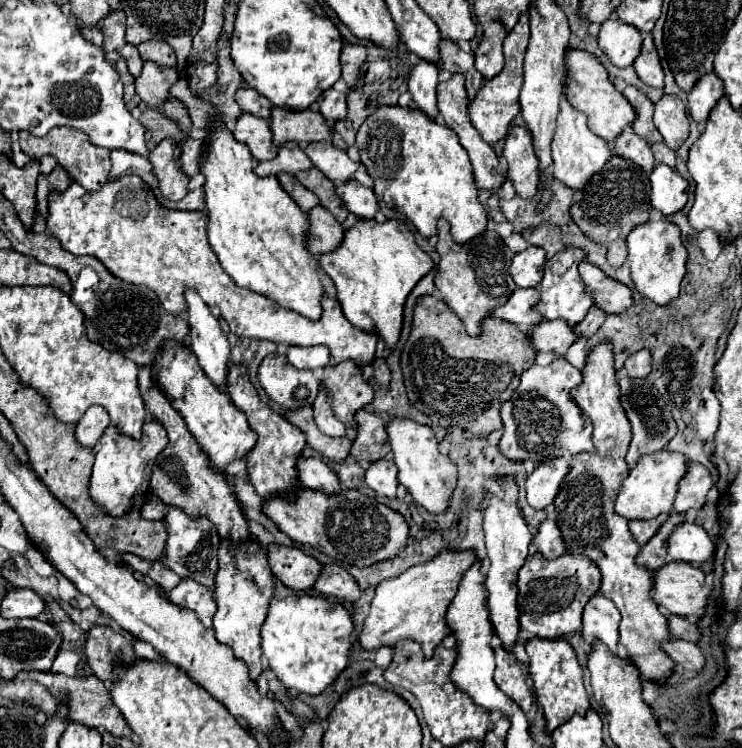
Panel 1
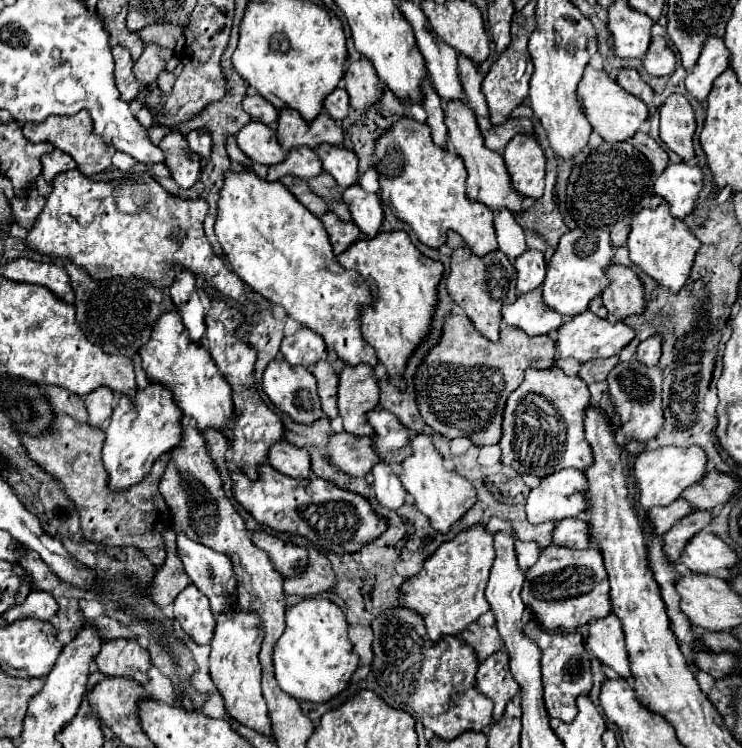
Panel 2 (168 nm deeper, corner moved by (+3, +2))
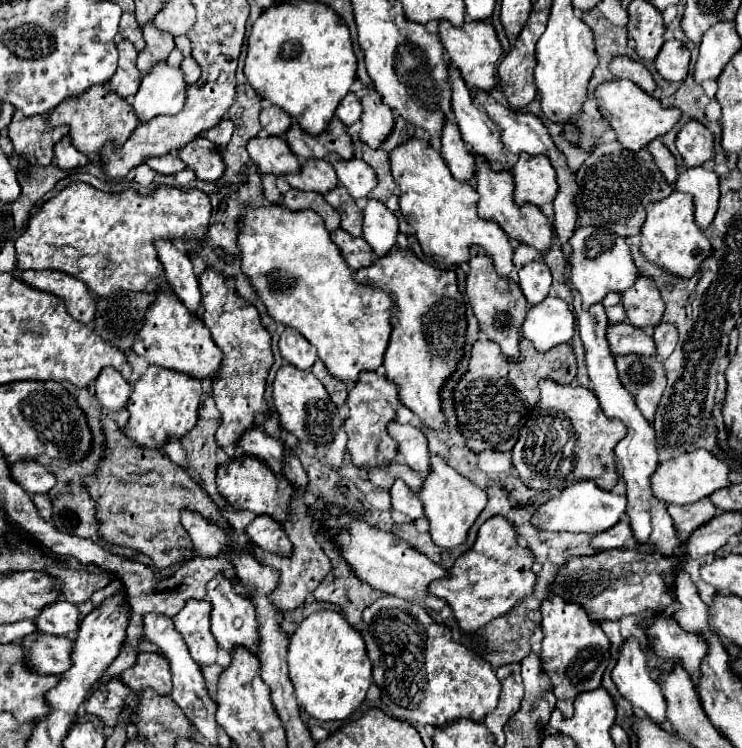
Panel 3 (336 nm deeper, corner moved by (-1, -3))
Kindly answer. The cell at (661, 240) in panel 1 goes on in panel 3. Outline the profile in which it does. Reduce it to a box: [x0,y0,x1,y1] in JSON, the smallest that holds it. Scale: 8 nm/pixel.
[641,190,711,278]

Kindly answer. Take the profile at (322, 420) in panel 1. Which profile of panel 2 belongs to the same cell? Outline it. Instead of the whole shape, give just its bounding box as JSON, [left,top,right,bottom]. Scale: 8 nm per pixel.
[313,359,339,421]

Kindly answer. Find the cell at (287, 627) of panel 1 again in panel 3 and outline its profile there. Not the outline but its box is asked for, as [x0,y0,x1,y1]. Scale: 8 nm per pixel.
[289,610,371,720]

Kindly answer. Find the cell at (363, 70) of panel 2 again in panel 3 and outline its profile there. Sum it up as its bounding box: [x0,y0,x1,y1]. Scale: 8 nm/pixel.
[361,88,393,150]

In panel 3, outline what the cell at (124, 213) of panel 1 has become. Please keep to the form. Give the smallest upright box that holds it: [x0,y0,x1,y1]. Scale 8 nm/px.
[15,182,211,296]

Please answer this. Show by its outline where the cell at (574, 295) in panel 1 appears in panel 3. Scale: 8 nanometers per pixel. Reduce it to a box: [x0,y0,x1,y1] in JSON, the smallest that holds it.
[567,226,639,306]

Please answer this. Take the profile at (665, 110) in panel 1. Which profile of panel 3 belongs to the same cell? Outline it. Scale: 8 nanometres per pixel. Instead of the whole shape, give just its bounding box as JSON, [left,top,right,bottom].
[677,120,715,168]

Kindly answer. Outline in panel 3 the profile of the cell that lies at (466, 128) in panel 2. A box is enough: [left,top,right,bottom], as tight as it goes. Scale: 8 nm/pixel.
[477,162,553,254]

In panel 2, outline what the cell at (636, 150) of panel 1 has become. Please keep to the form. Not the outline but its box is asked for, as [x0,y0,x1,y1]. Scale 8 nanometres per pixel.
[631,133,669,175]

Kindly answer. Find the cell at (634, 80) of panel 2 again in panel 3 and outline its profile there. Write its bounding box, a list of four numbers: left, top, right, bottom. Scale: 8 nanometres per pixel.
[609,56,655,94]

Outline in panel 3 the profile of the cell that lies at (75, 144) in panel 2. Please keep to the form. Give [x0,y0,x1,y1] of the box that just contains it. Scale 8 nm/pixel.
[49,84,139,160]

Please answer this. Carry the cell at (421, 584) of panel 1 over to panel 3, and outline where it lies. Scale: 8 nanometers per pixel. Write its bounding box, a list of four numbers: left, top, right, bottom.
[429,516,537,632]

